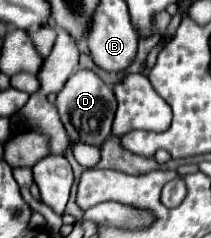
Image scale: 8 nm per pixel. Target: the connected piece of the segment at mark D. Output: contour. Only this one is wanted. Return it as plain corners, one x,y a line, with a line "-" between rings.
91,70
75,72
67,80
65,88
57,94
55,104
59,110
61,122
73,142
101,146
105,142
105,138
111,134
111,124
113,124
113,116
117,110
117,100
115,100
113,90
109,86
105,86
103,80
97,74
93,74

